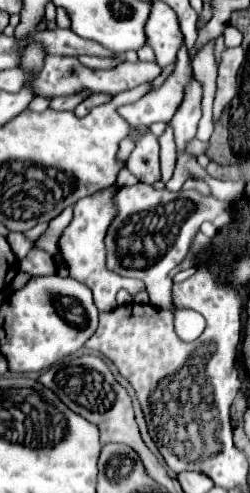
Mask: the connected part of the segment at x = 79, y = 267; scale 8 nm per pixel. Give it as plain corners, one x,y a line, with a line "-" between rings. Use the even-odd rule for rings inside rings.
105,189
105,191
99,191
91,197
79,199
67,231
63,231
63,235
59,239
59,253
61,253
61,257
69,269
69,277
85,283
93,291
93,301
95,301
99,311
111,311
113,307
117,307
115,295
121,287
125,291
129,291
131,297
135,297
139,291
145,289
143,281
127,279
127,283
125,283
125,279
121,275
111,273
105,267
105,243
103,243
103,239
105,239
105,233
107,233
113,217
115,217
115,207
113,207
115,191
117,189

